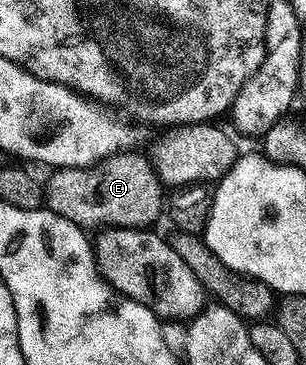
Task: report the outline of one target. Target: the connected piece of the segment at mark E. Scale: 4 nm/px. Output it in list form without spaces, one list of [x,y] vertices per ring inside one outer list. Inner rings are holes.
[[[137,150],[124,151],[121,155],[110,155],[93,163],[91,167],[59,167],[49,172],[50,180],[44,183],[44,203],[60,217],[72,221],[83,229],[101,229],[104,227],[137,227],[149,228],[158,218],[164,215],[164,184],[158,177],[153,162]]]

